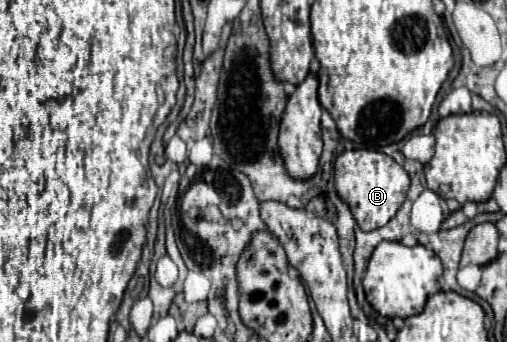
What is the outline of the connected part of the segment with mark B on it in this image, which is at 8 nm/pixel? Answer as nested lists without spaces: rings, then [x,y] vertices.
[[[369,149],[345,151],[335,159],[333,173],[337,195],[349,205],[357,225],[363,231],[379,229],[389,219],[393,219],[397,209],[403,205],[409,189],[409,175],[405,173],[405,169],[399,163],[395,163],[389,155],[379,151]]]

